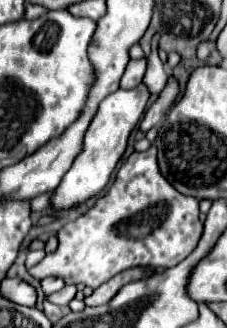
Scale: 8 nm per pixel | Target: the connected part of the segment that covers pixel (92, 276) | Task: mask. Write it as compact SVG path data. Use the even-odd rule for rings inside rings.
M150 146L146 152L132 152L120 166L110 190L86 214L58 232L60 244L56 252L46 254L28 272L36 280L62 276L66 284L98 288L118 272L134 266L172 268L196 248L202 236L198 214L198 200L180 194L160 174L156 146Z

